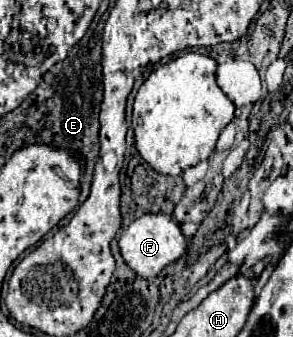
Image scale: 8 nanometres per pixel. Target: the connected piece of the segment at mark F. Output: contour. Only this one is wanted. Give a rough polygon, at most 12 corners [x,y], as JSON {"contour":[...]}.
{"contour":[[143,214],[119,238],[133,272],[155,278],[187,252],[179,224]]}

